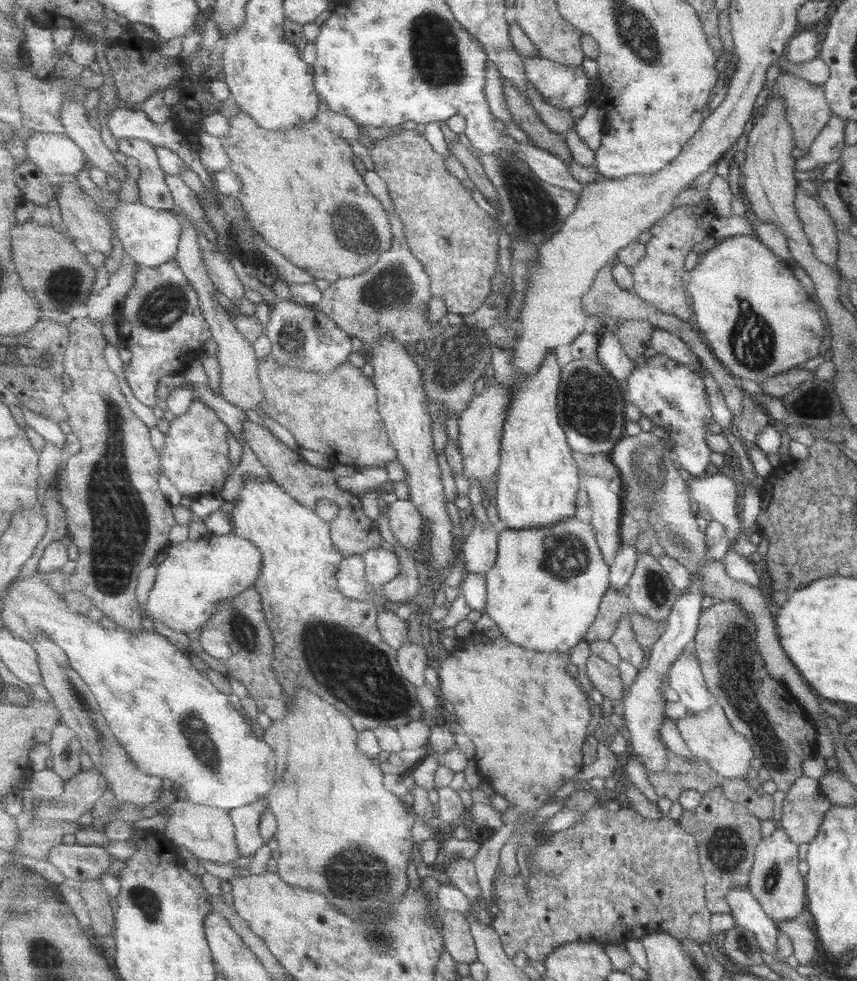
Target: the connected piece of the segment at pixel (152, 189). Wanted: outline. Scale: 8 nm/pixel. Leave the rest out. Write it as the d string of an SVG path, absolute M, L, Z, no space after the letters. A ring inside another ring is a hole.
M142 138L118 140L119 152L138 160L141 168L139 178L140 201L158 210L174 211L175 196L168 184L167 174L158 160L156 146Z

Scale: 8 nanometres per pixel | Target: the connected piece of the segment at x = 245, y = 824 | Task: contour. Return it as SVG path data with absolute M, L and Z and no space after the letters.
M268 798L260 799L254 804L231 810L237 828L239 852L242 857L255 856L266 841L261 833L262 817L271 808Z

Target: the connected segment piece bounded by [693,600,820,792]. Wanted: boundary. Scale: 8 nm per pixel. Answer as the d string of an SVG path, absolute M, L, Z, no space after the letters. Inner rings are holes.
M736 600L715 602L710 608L702 610L697 640L693 646L698 655L698 664L705 678L707 690L723 709L732 728L750 742L754 756L760 758L762 767L768 770L771 780L777 784L777 790L786 792L794 781L804 774L802 764L806 762L806 758L817 755L817 736L820 730L810 713L797 704L796 698L785 690L784 685L770 677L770 673L766 671L762 653L756 648L756 622L744 610L745 608Z

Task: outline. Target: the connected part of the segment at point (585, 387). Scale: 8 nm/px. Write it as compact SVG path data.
M575 359L562 368L561 394L559 395L560 420L574 451L584 454L612 453L625 434L625 417L628 400L620 382L600 361Z

